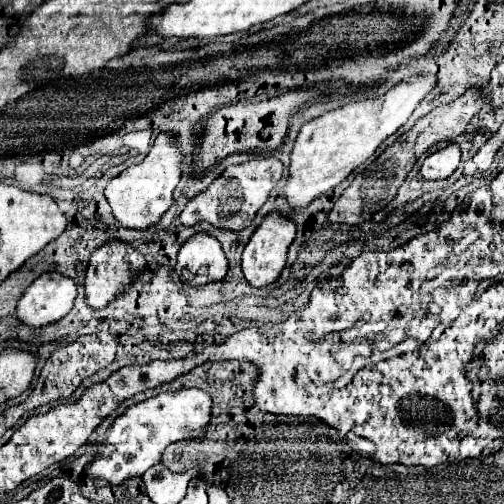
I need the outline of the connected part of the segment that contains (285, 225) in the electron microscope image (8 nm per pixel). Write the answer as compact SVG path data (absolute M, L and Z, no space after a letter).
M272 211L268 215L264 215L262 223L258 225L258 229L252 233L244 253L242 253L242 271L244 271L244 277L254 285L254 287L264 287L272 281L278 279L280 271L284 269L286 265L286 253L288 253L288 247L290 243L294 241L294 235L296 235L296 223L280 213L280 211Z

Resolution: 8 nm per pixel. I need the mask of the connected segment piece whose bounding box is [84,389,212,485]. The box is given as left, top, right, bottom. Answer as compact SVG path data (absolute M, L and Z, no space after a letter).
M180 389L162 391L146 401L126 407L122 415L106 431L106 441L98 448L92 463L86 467L86 475L94 479L104 479L108 485L120 485L130 477L140 477L162 457L162 451L184 437L198 437L210 419L210 395L202 389Z

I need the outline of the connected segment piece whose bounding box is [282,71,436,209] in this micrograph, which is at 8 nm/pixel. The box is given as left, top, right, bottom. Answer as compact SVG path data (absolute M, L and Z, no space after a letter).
M420 71L408 77L404 83L396 83L384 95L372 99L358 99L356 103L342 105L328 111L308 123L298 133L290 155L290 179L284 187L284 197L290 201L292 209L306 207L312 199L324 195L340 181L344 181L356 167L360 167L378 145L396 133L406 119L412 115L416 105L436 87L436 75Z

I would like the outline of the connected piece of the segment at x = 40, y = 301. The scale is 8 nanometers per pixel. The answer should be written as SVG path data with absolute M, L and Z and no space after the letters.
M56 271L42 273L20 297L16 317L30 327L54 323L68 315L76 295L78 285L70 277Z

